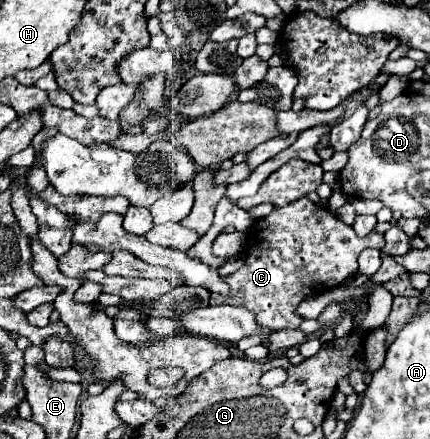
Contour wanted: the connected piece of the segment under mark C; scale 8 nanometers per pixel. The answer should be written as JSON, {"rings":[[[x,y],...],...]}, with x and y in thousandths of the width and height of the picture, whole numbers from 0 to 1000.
{"rings":[[[702,449],[665,472],[637,472],[633,485],[614,494],[614,508],[609,499],[595,499],[577,544],[581,563],[572,554],[567,572],[572,599],[526,631],[535,677],[493,667],[488,695],[572,699],[633,754],[698,745],[707,727],[688,713],[688,704],[712,677],[805,645],[819,626],[828,626],[828,590],[847,567],[888,567],[898,558],[893,535],[874,526],[837,544],[814,513],[781,494],[777,481],[726,462],[716,449]]]}

